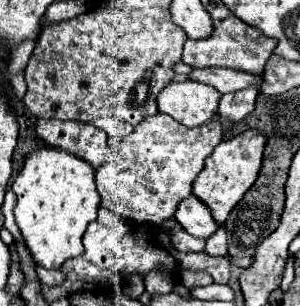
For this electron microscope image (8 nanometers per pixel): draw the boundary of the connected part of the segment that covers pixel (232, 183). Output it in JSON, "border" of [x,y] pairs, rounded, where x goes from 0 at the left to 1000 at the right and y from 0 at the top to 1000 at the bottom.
{"border":[[[823,425],[770,458],[743,458],[723,490],[690,516],[683,549],[670,556],[663,582],[643,595],[643,641],[657,641],[697,686],[723,732],[743,732],[783,667],[810,647],[810,634],[843,608],[857,562],[870,549],[883,484],[883,444],[850,425]]]}

